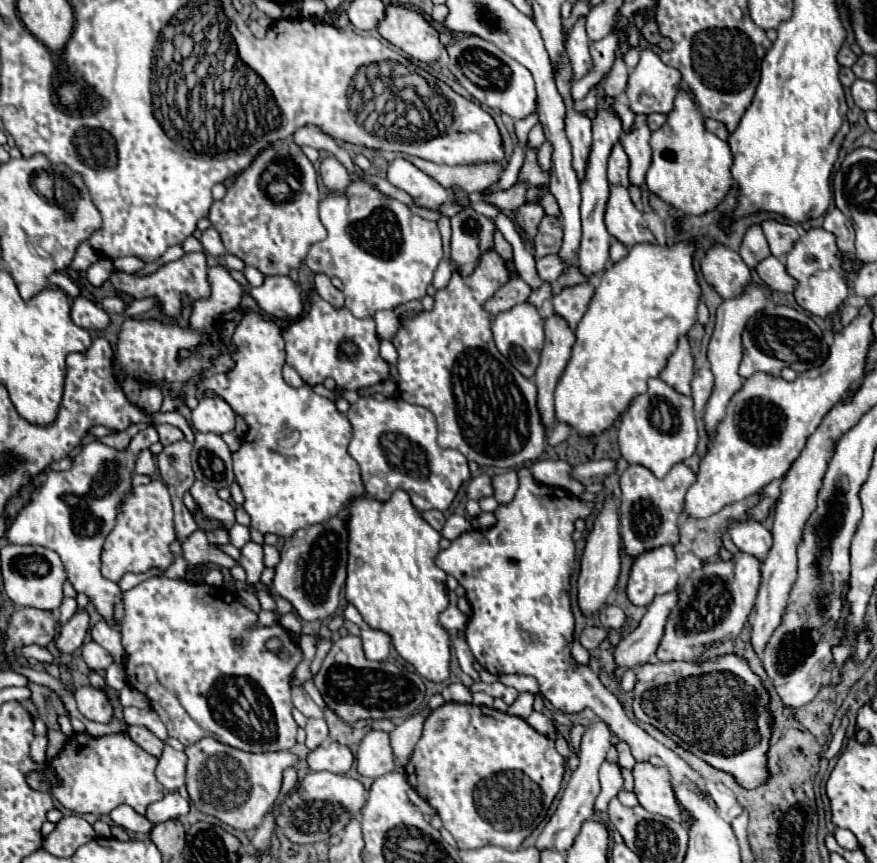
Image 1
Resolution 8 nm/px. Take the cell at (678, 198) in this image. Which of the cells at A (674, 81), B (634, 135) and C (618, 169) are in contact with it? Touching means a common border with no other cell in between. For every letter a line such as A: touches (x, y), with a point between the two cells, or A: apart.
A: touches (674, 100)
B: touches (651, 157)
C: apart

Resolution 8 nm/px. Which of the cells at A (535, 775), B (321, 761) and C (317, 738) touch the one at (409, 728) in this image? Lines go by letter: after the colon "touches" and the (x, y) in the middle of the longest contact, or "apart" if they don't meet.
A: touches (419, 738)
B: apart
C: apart

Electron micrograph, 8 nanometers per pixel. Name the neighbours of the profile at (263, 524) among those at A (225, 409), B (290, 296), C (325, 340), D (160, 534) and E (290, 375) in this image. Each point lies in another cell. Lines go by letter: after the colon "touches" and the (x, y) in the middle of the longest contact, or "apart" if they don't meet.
A: touches (226, 402)
B: touches (257, 303)
C: touches (284, 346)
D: apart
E: touches (287, 382)

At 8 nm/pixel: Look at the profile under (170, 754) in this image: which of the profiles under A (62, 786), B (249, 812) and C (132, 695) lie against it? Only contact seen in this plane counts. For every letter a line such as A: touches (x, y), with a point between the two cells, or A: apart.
A: touches (156, 777)
B: touches (185, 767)
C: apart

